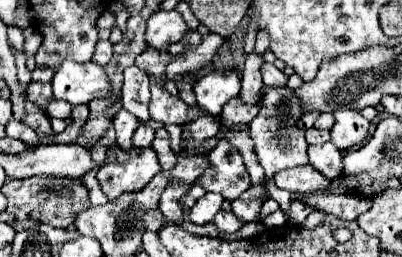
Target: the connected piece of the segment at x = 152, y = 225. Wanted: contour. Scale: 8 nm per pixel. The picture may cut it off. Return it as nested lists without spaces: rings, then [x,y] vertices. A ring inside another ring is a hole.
[[[157,209],[157,211],[149,211],[149,215],[145,215],[143,223],[145,223],[145,227],[147,227],[149,231],[159,231],[161,225],[165,225],[167,221],[165,221],[165,215]]]

